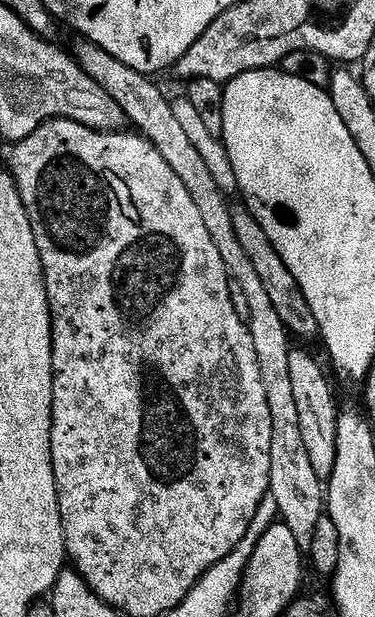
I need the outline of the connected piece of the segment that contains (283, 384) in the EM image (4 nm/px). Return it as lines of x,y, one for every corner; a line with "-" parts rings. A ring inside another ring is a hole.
79,37
74,41
76,43
69,47
69,51
81,65
81,69
85,69
85,73
89,73
89,77
93,77
93,81
97,81
97,85
101,85
101,89
105,89
105,93
109,93
109,97
113,97
113,101
117,101
117,105
121,105
128,124
144,139
150,141
157,149
157,153
161,153
161,157
165,157
169,169
173,169
173,173
177,173
177,177
181,177
181,185
185,185
185,189
189,189
189,197
193,197
193,202
197,204
197,209
200,211
202,221
205,224
205,230
208,231
209,237
213,237
213,245
217,245
217,253
221,253
221,261
225,261
225,269
230,280
241,285
242,292
245,293
246,300
249,301
247,328
253,337
253,350
257,352
257,365
261,365
261,381
265,381
265,397
269,400
269,417
273,417
271,490
269,493
273,497
273,501
277,501
279,519
285,525
289,525
293,537
297,537
299,548
304,553
310,552
313,545
313,533
317,530
317,521
321,521
321,517
325,513
325,483
324,480
317,477
317,473
313,470
313,465
309,462
309,452
305,450
305,441
301,438
301,420
297,414
297,400
293,398
293,380
291,380
289,373
289,353
293,350
293,339
288,332
285,321
281,321
277,309
273,309
273,300
268,296
265,284
261,282
259,274
254,271
253,264
249,262
249,257
245,254
241,240
238,239
237,233
233,229
232,204
229,202
228,196
224,195
223,190
217,185
217,181
213,181
209,168
197,153
197,148
189,142
188,135
183,132
181,124
178,123
177,117
173,113
172,100
163,96
162,89
155,84
156,80
152,76
137,73
137,69
129,69
129,65
121,65
121,61
117,61
117,57
105,53
105,49
93,45
88,39

